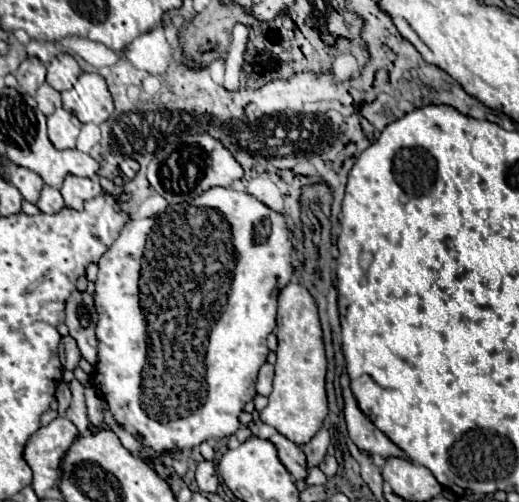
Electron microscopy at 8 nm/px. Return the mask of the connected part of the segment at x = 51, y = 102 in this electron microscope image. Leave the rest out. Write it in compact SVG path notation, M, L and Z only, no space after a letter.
M44 82L40 88L38 88L38 92L36 92L36 102L38 102L38 108L48 116L48 114L52 114L58 106L62 106L62 100L60 100L60 92L58 90L54 90L48 82Z

